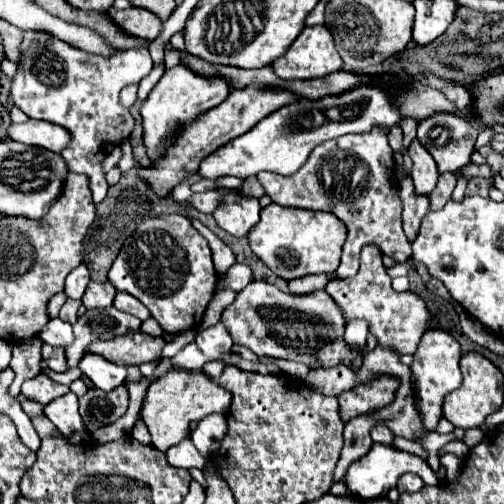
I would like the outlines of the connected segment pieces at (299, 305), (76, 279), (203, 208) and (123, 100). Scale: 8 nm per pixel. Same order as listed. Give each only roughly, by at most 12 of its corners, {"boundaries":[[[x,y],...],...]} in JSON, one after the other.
{"boundaries":[[[254,280],[222,312],[234,344],[310,368],[350,366],[326,292]],[[88,266],[74,268],[66,278],[68,298],[82,298],[88,282]],[[218,192],[194,194],[192,206],[204,214],[212,214],[218,206]],[[126,86],[120,92],[120,104],[132,108],[136,102],[136,86]]]}

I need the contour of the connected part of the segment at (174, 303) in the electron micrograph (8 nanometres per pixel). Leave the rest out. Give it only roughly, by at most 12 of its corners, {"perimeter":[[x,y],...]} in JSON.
{"perimeter":[[182,214],[138,224],[108,272],[164,334],[198,328],[218,274]]}

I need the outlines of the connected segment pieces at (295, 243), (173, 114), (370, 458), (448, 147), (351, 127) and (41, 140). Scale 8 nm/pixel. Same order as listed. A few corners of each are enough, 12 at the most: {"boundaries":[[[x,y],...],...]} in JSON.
{"boundaries":[[[260,210],[252,252],[280,278],[334,272],[346,226],[330,212]],[[178,64],[142,102],[144,148],[160,162],[182,124],[230,94]],[[374,442],[346,472],[358,498],[380,498],[406,472],[438,484],[424,458]],[[436,112],[418,140],[440,172],[470,162],[478,132],[466,118]],[[406,70],[298,98],[204,158],[204,178],[294,174],[322,142],[392,128]],[[44,120],[12,124],[12,140],[62,152],[70,132]]]}

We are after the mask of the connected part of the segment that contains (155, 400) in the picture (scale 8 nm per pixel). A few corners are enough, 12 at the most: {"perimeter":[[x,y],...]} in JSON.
{"perimeter":[[170,370],[140,418],[166,452],[188,422],[226,414],[232,392],[202,370]]}

